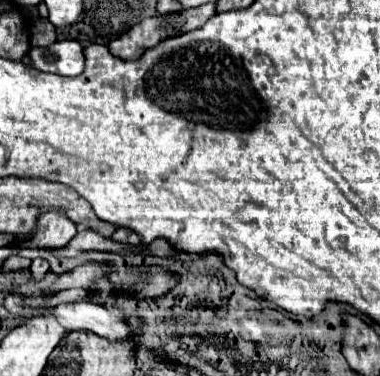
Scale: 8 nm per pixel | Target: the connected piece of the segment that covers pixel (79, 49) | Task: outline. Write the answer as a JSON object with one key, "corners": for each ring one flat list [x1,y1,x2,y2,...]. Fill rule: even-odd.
{"corners":[[59,40,47,50,31,48,29,58,33,66,41,72,61,74,61,76,79,76,85,70,83,46,77,40]]}

